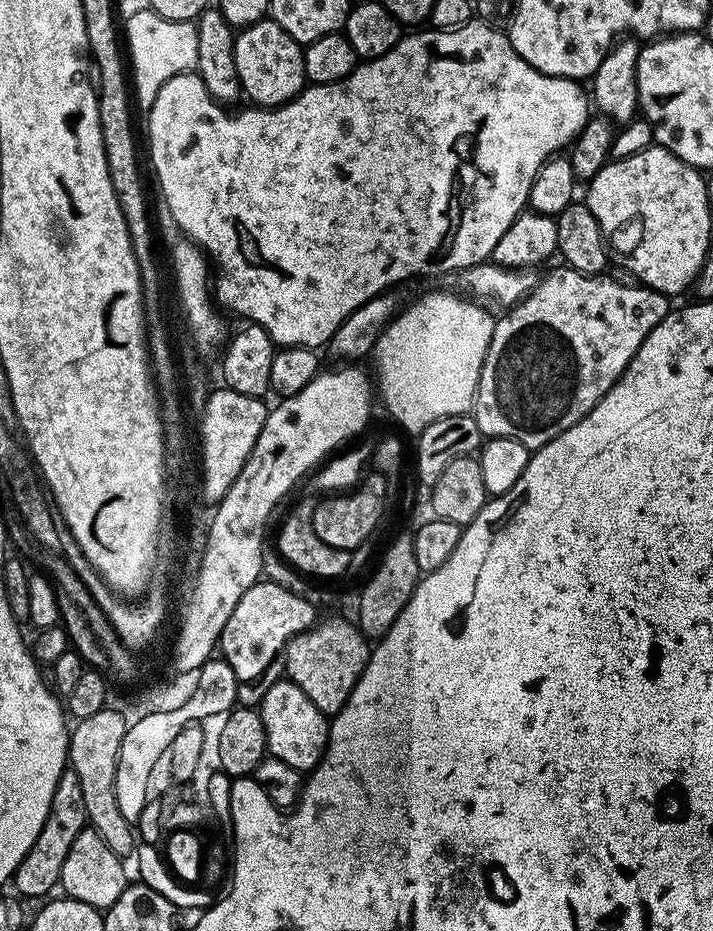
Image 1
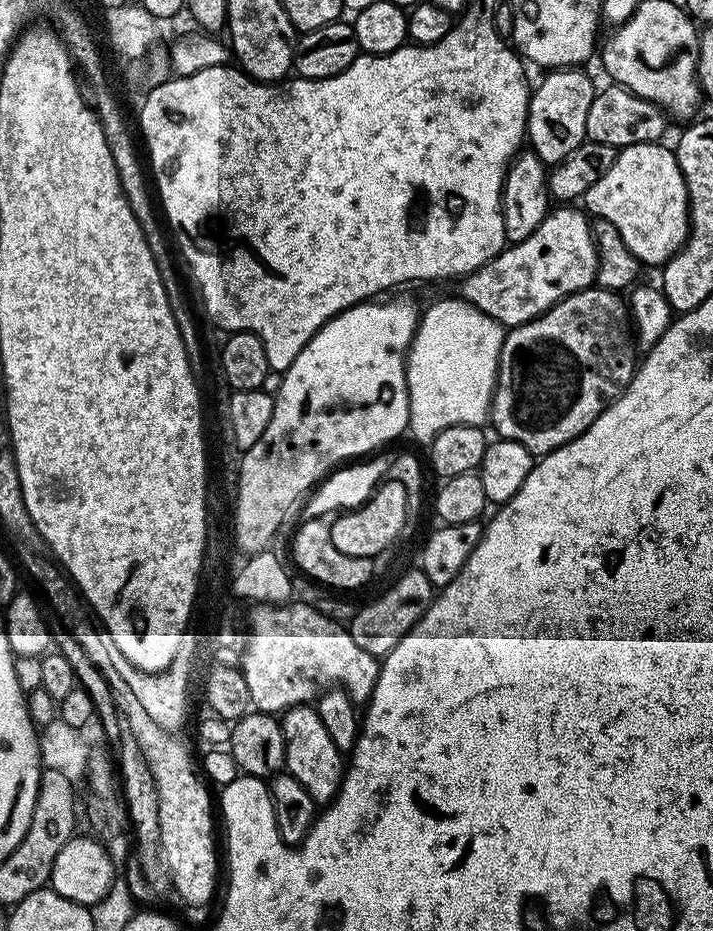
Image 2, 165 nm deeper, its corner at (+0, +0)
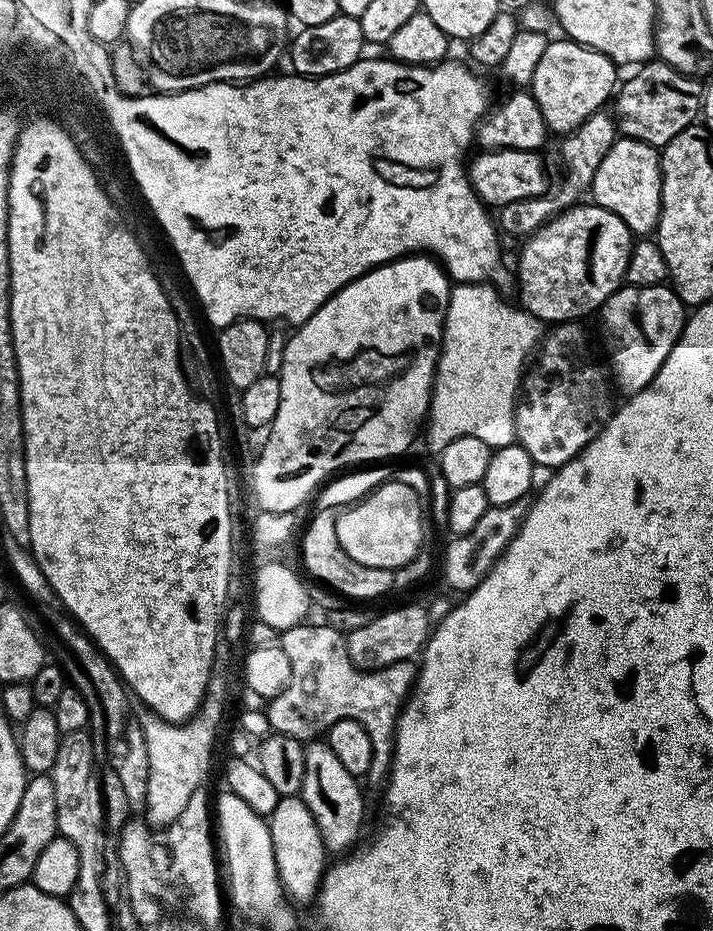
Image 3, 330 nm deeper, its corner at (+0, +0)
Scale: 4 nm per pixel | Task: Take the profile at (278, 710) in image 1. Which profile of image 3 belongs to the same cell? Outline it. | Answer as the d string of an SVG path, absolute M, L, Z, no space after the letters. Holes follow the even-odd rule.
M312 742L305 747L302 799L306 806L310 806L314 822L318 822L318 830L329 853L347 853L361 839L360 823L364 820L364 796L360 793L360 784L361 781L352 776L346 766L342 766L342 761L335 756L334 750L330 750L326 742Z

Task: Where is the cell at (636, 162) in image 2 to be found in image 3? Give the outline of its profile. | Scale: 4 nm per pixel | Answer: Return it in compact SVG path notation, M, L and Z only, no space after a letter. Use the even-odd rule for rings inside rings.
M618 138L602 158L602 166L592 179L591 199L598 206L618 214L622 222L637 237L644 238L655 233L662 206L662 174L660 152L646 142Z

